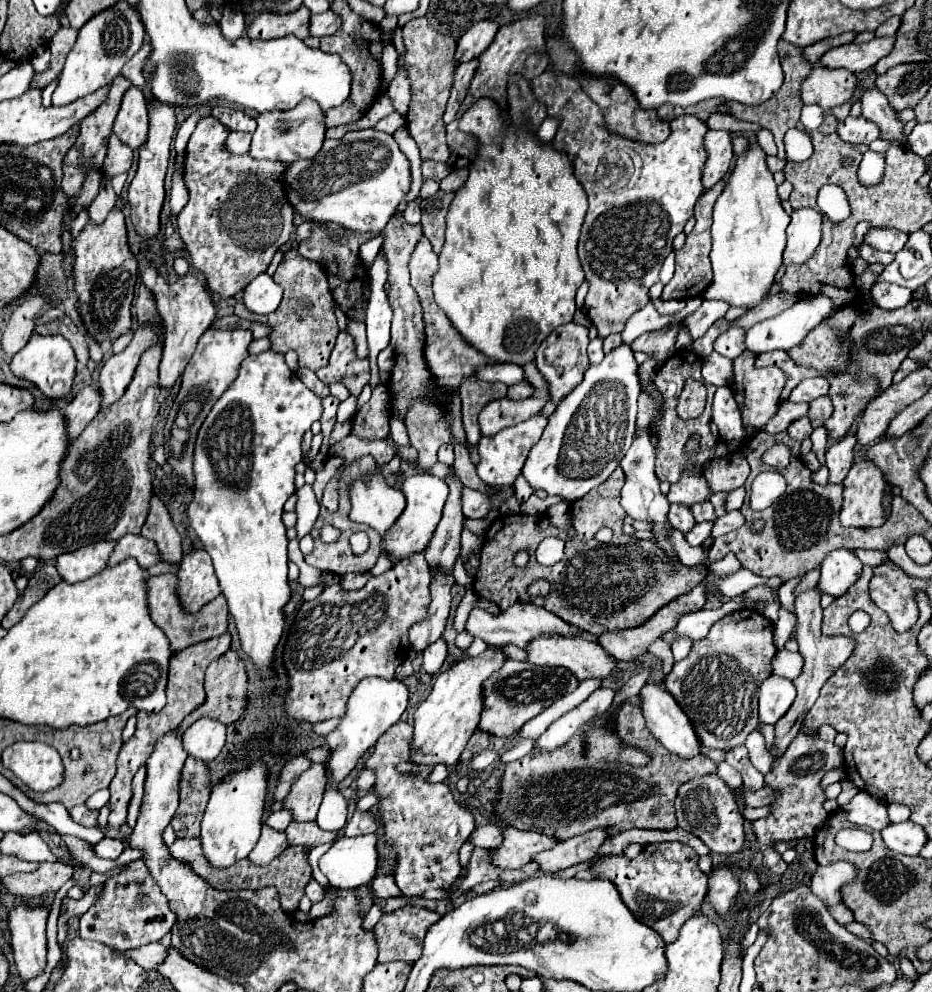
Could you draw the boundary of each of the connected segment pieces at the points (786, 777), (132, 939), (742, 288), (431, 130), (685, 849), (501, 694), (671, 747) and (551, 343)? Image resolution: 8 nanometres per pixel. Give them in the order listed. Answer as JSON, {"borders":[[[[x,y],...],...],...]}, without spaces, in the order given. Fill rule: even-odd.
{"borders":[[[[798,733],[796,739],[790,743],[786,753],[774,761],[772,771],[766,775],[766,785],[782,791],[780,797],[772,803],[772,815],[766,819],[758,819],[752,823],[752,831],[762,847],[772,847],[778,841],[794,841],[800,837],[812,837],[822,829],[826,823],[828,811],[824,809],[824,793],[820,791],[820,779],[832,771],[844,767],[842,747],[818,739],[818,735],[804,735]]],[[[140,859],[130,861],[118,875],[112,875],[104,885],[92,907],[80,917],[80,937],[106,943],[112,949],[134,949],[160,941],[174,925],[176,917],[168,907],[166,895],[158,889],[156,881],[146,873]]],[[[750,145],[748,151],[736,159],[726,189],[714,205],[710,251],[714,279],[704,297],[720,299],[730,307],[744,307],[746,311],[760,305],[768,297],[782,265],[788,223],[790,215],[782,209],[774,177],[766,167],[766,153],[762,153],[758,145]]],[[[426,17],[412,19],[404,25],[404,45],[406,53],[402,57],[402,63],[410,67],[410,81],[412,81],[412,99],[406,115],[406,127],[412,139],[418,143],[422,159],[432,161],[448,161],[450,159],[450,147],[446,143],[446,123],[442,119],[446,101],[450,97],[450,89],[454,83],[454,73],[458,69],[456,61],[456,39],[450,35],[438,33]]],[[[680,841],[650,843],[650,845],[646,845],[642,849],[642,853],[636,859],[628,859],[626,855],[602,857],[596,863],[592,863],[590,871],[596,873],[600,879],[610,879],[614,883],[614,887],[618,889],[618,893],[620,893],[622,901],[626,903],[626,907],[632,911],[632,915],[638,921],[642,921],[644,925],[656,929],[666,945],[670,945],[678,937],[680,927],[700,911],[700,905],[704,903],[706,893],[708,893],[708,877],[698,867],[696,851],[692,847],[680,843]]],[[[508,659],[506,665],[494,673],[494,677],[486,679],[484,685],[484,697],[486,697],[486,709],[482,711],[482,723],[478,729],[496,735],[496,737],[512,737],[520,727],[536,717],[540,711],[550,707],[554,701],[564,697],[564,693],[570,693],[578,687],[578,679],[574,673],[570,673],[564,667],[548,667],[548,665],[532,665],[524,661],[512,661]]],[[[646,683],[640,691],[642,695],[642,711],[646,717],[646,723],[650,725],[650,731],[654,733],[654,737],[660,739],[660,743],[670,751],[676,753],[682,759],[692,759],[702,755],[702,743],[688,719],[688,715],[680,709],[680,705],[676,703],[676,699],[662,687],[654,685],[654,683]]],[[[568,323],[568,325],[554,329],[538,347],[536,365],[542,371],[542,375],[546,377],[546,381],[550,383],[550,397],[554,403],[558,403],[562,397],[566,397],[578,385],[578,381],[582,381],[584,373],[590,366],[587,355],[589,342],[589,330],[584,325]]]]}

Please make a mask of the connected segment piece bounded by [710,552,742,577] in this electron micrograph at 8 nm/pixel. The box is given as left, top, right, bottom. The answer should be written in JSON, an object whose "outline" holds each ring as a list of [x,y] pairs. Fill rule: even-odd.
{"outline":[[[732,552],[728,553],[722,560],[710,563],[710,571],[722,577],[732,575],[732,573],[736,573],[740,569],[742,569],[742,565],[740,565],[740,561],[737,560]]]}

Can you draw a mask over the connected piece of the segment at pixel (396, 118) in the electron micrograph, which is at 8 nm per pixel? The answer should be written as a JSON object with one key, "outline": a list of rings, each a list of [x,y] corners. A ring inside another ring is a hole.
{"outline":[[[394,111],[394,113],[390,113],[388,117],[380,119],[380,121],[376,123],[376,129],[378,129],[378,131],[386,131],[386,133],[394,133],[400,125],[404,125],[404,117],[402,117],[398,111]]]}

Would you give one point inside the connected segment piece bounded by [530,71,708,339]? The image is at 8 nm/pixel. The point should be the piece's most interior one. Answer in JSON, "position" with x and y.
{"position":[622,246]}

